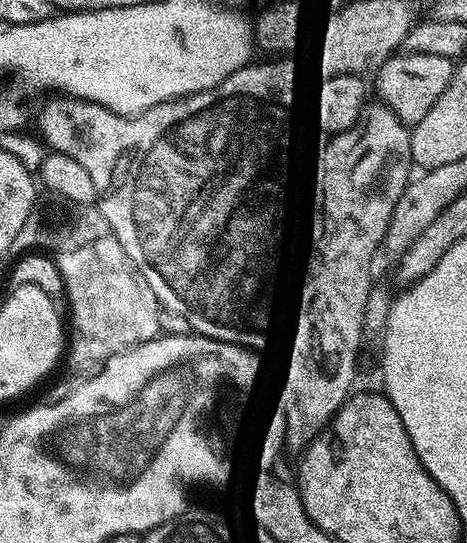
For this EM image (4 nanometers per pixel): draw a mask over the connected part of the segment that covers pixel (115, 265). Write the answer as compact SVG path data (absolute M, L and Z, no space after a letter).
M114 235L97 237L81 249L60 251L54 260L63 278L66 306L71 306L69 355L71 351L77 362L99 365L130 347L159 338L161 308L153 289L149 289Z

